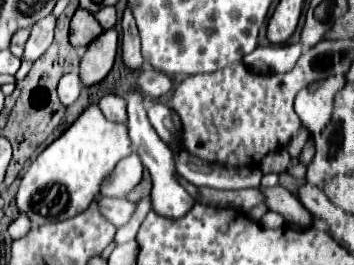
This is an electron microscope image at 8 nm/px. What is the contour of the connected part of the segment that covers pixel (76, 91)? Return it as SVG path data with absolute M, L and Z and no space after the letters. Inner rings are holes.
M68 73L60 79L58 83L58 99L62 105L72 105L78 95L80 95L80 89L82 89L82 83L80 83L80 77L78 73Z

